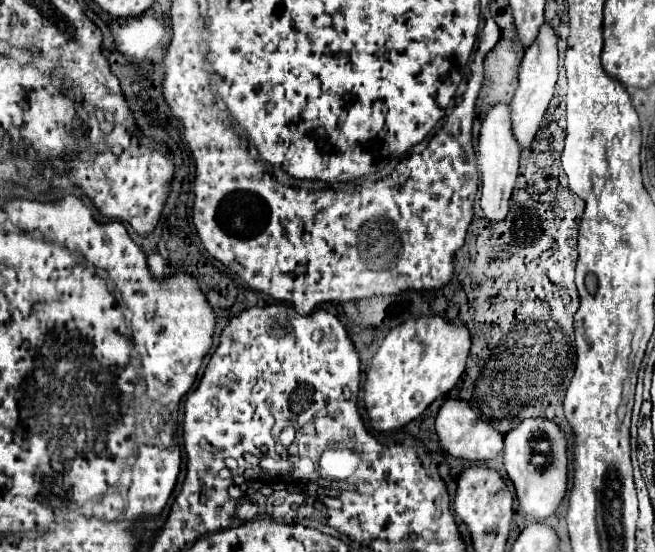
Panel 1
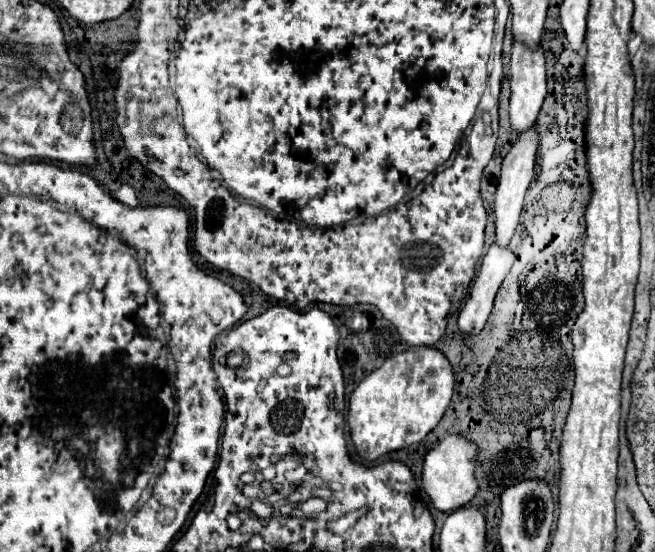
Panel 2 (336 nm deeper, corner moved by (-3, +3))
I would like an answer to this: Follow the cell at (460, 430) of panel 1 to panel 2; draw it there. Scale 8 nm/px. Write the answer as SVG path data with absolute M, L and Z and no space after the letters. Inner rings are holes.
M450 434L442 442L438 442L424 458L422 470L422 490L428 494L430 502L440 512L452 512L472 500L478 492L478 482L474 478L474 468L478 460L478 444L468 440L462 434Z

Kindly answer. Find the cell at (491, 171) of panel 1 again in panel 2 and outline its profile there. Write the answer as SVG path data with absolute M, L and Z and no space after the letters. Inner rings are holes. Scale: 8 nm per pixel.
M490 244L488 252L484 254L484 258L480 262L478 276L470 290L470 298L458 318L458 328L462 332L478 334L484 328L484 324L490 316L492 304L494 304L496 292L498 292L500 284L504 282L504 278L508 276L514 260L516 258L514 258L514 252L510 246Z

